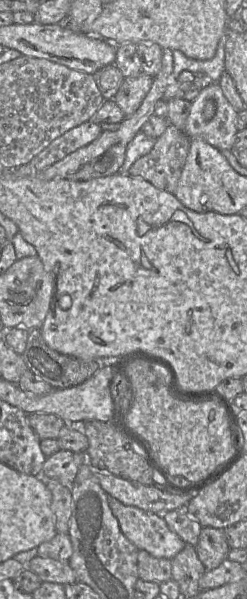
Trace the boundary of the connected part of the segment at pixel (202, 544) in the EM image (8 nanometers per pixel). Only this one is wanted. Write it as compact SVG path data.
M202 528L196 551L206 571L217 568L227 559L230 550L224 529Z

